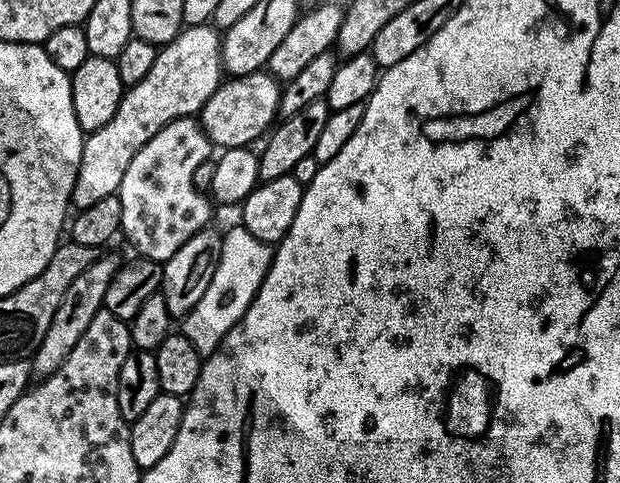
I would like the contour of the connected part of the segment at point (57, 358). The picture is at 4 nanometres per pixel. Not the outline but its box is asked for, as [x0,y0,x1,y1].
[32,254,120,376]

